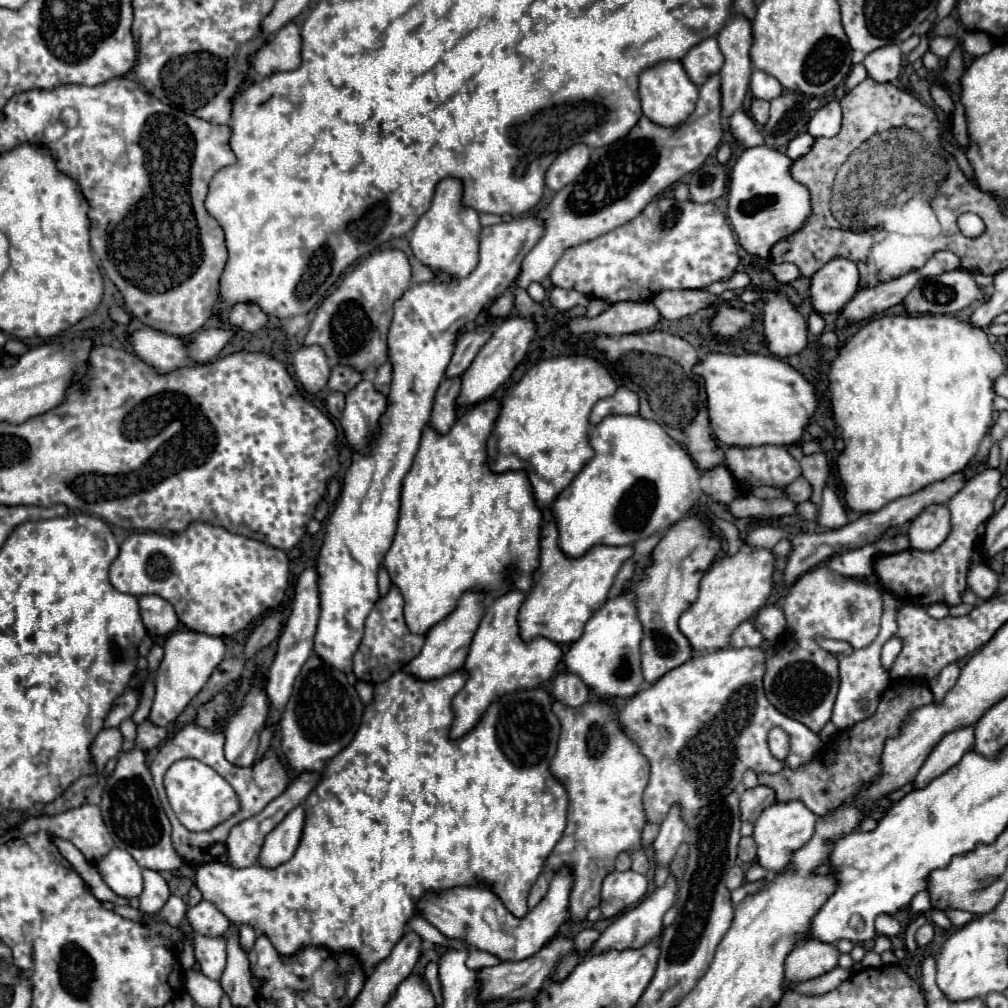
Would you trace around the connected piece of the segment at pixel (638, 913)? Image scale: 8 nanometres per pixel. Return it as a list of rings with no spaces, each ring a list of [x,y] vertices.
[[[669,876],[663,888],[657,888],[657,890],[655,890],[651,896],[647,896],[641,904],[637,904],[635,908],[631,908],[631,910],[627,910],[625,914],[621,914],[621,916],[601,934],[601,938],[587,950],[587,956],[603,954],[603,952],[607,952],[607,950],[643,948],[647,942],[659,938],[661,932],[663,932],[663,914],[673,906],[673,902],[675,902],[675,892],[677,892],[675,878]]]

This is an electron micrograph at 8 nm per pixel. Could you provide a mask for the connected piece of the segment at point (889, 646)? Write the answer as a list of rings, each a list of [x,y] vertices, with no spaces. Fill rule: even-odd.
[[[889,638],[889,640],[885,642],[885,646],[883,646],[883,650],[881,650],[881,666],[883,666],[887,672],[891,670],[893,662],[895,662],[895,658],[897,658],[897,654],[899,654],[899,650],[901,650],[901,640],[899,640],[899,638]]]

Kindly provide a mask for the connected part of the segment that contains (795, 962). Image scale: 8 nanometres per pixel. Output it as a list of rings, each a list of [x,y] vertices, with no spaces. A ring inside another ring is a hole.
[[[811,938],[807,942],[797,944],[789,952],[785,960],[785,978],[789,982],[803,982],[803,980],[817,978],[833,970],[837,966],[837,958],[839,952],[835,950],[835,946]]]

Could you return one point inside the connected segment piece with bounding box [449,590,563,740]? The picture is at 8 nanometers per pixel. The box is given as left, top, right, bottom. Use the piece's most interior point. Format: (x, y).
(499, 662)

